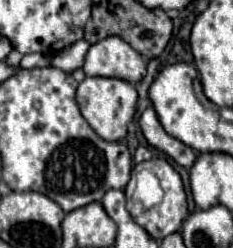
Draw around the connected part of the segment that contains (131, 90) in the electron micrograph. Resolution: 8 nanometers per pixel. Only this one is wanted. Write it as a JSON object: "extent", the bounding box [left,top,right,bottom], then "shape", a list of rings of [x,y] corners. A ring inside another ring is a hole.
{"extent":[78,76,138,142],"shape":[[[98,76],[84,78],[84,82],[80,82],[78,86],[78,100],[84,100],[84,106],[80,108],[82,116],[100,138],[108,142],[120,142],[126,138],[128,124],[132,122],[138,104],[136,88],[130,82],[118,78],[98,78]]]}

